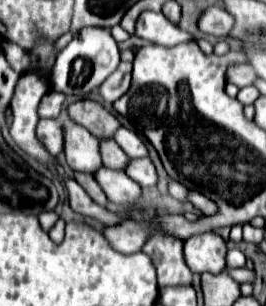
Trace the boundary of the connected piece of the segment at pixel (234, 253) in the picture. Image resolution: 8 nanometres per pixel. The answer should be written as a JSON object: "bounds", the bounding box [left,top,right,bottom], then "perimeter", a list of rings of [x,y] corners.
{"bounds":[227,248,245,268],"perimeter":[[[231,248],[227,252],[227,266],[229,268],[241,268],[241,266],[245,266],[245,254],[239,248]]]}

